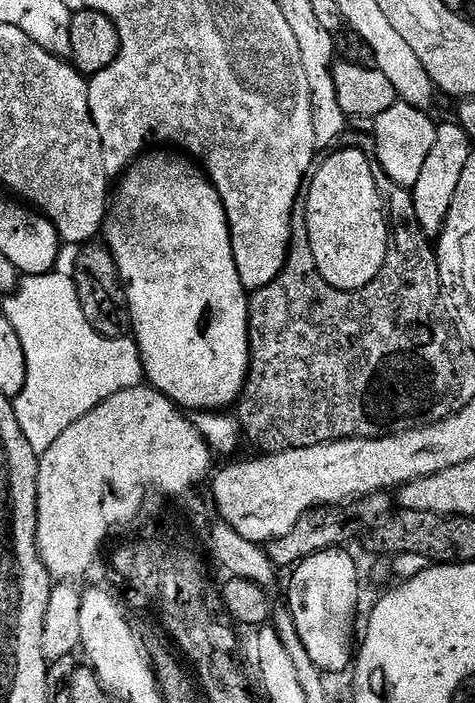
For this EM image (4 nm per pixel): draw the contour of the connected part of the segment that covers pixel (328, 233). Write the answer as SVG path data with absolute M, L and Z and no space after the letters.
M358 148L332 153L311 175L304 205L311 253L319 274L343 292L364 289L385 265L391 240L386 204L377 186L371 157Z

